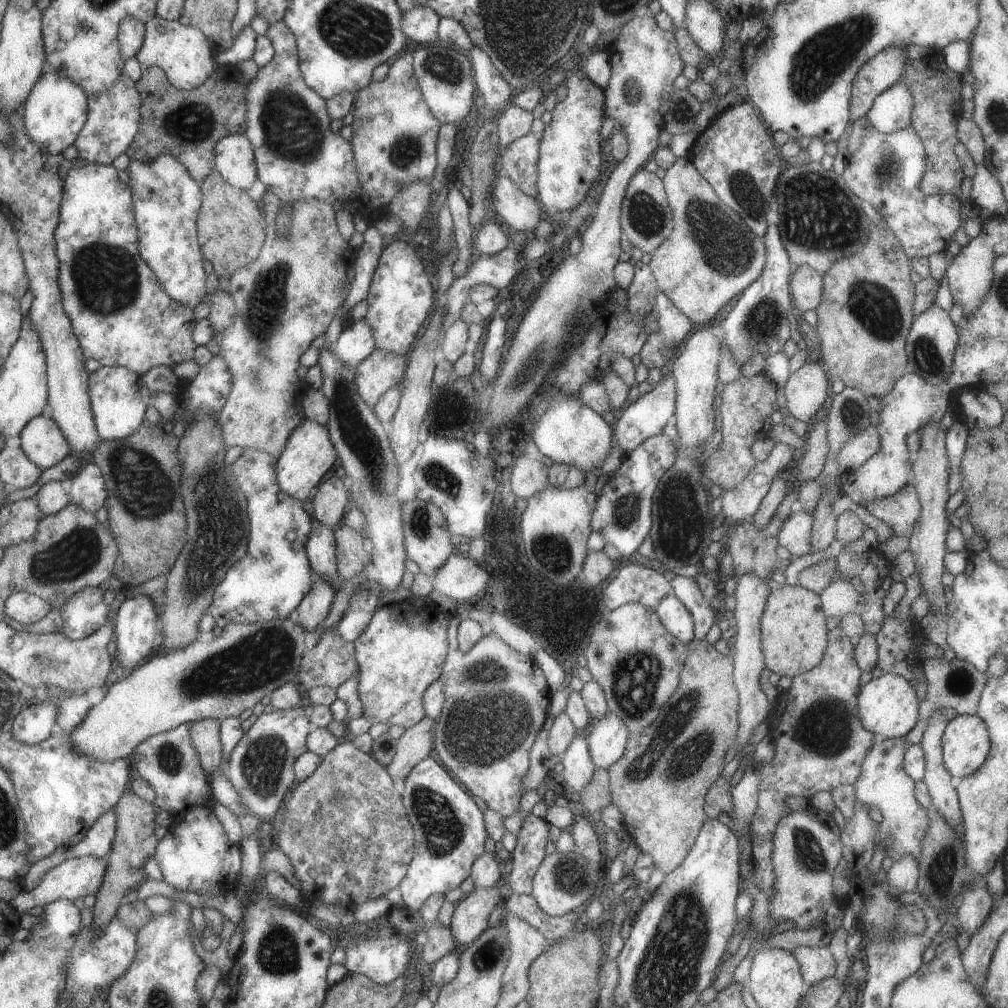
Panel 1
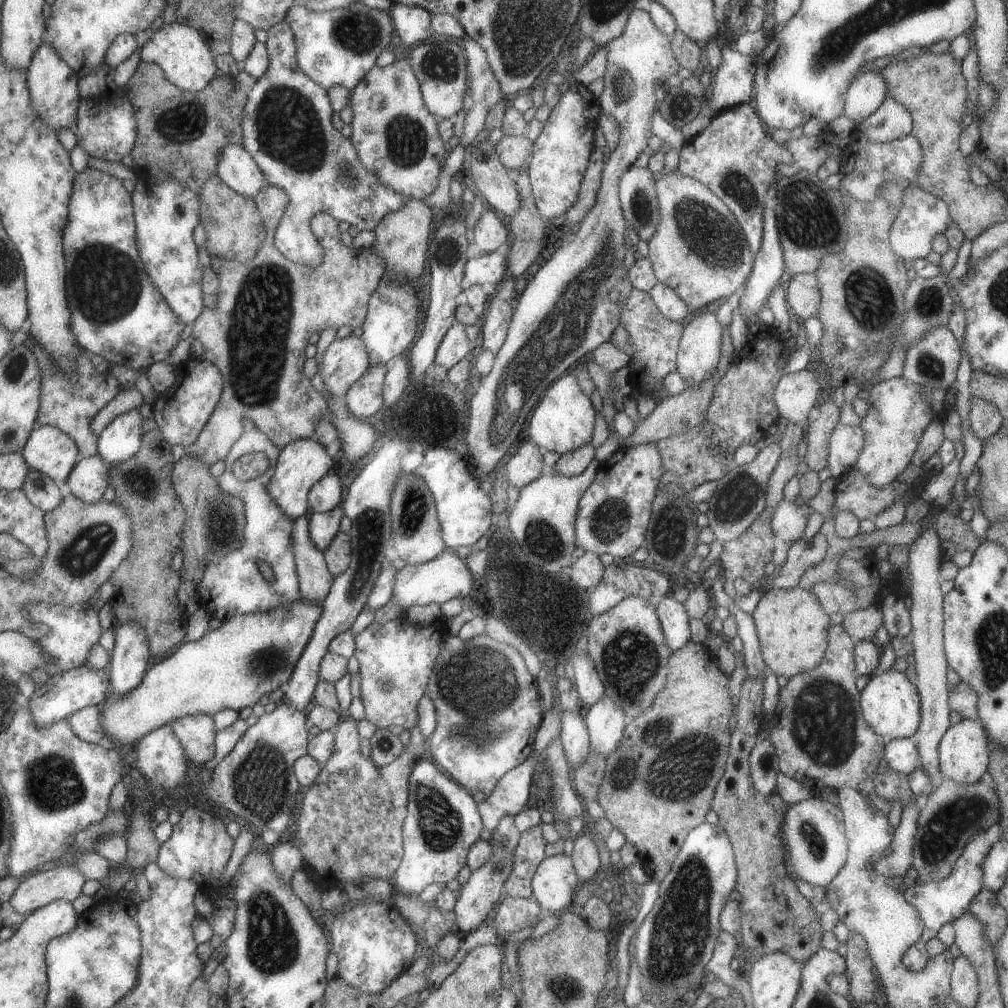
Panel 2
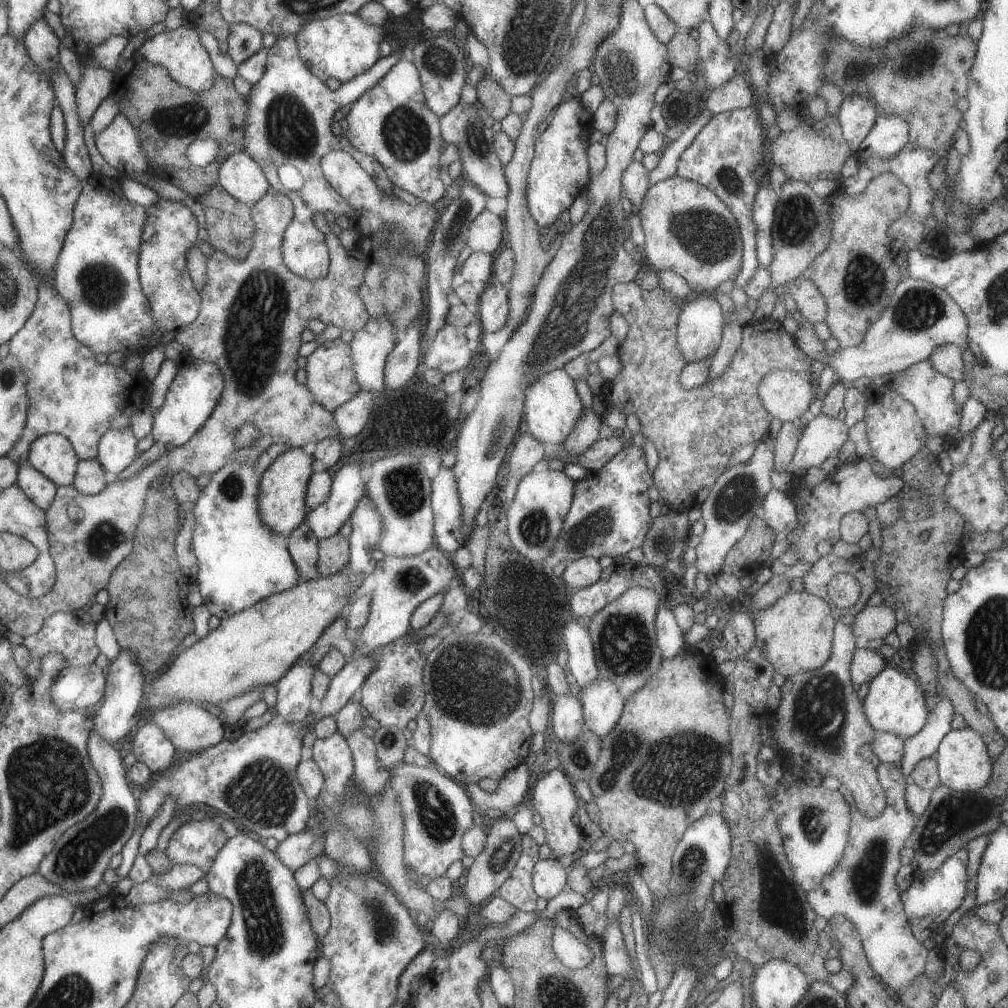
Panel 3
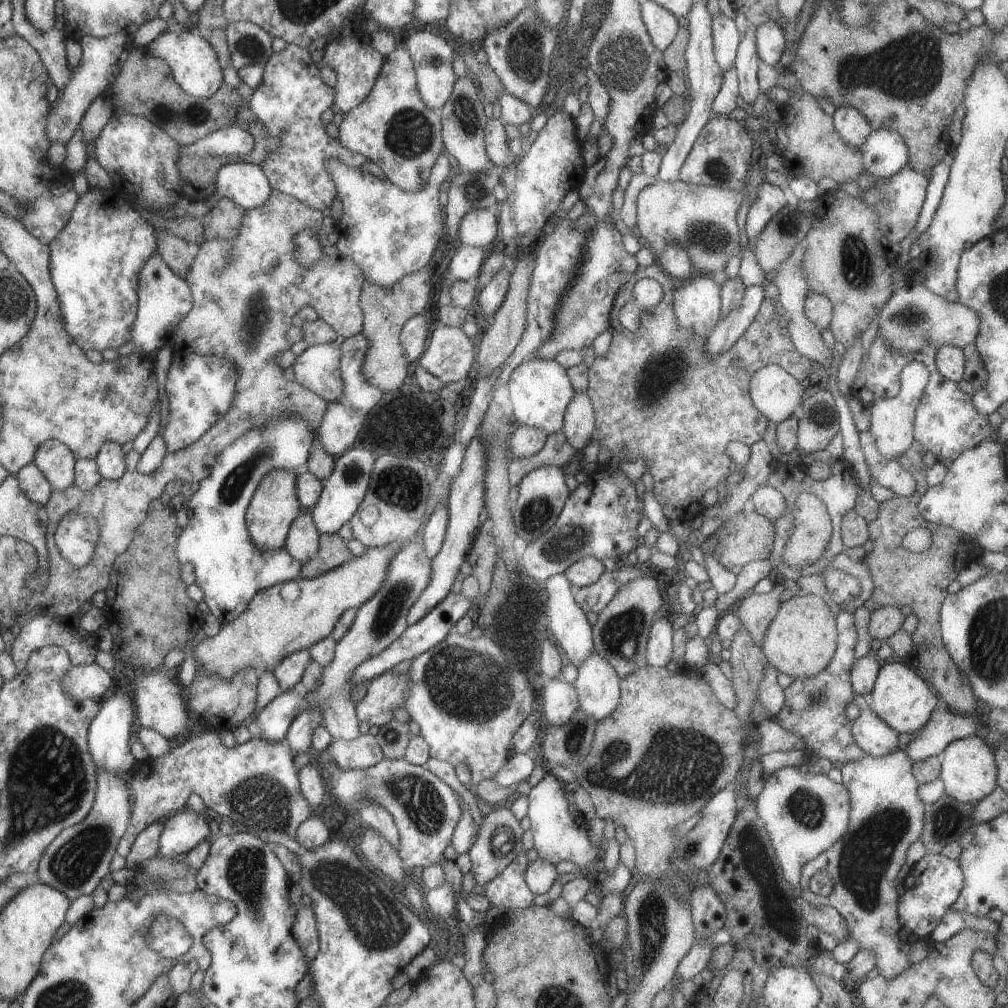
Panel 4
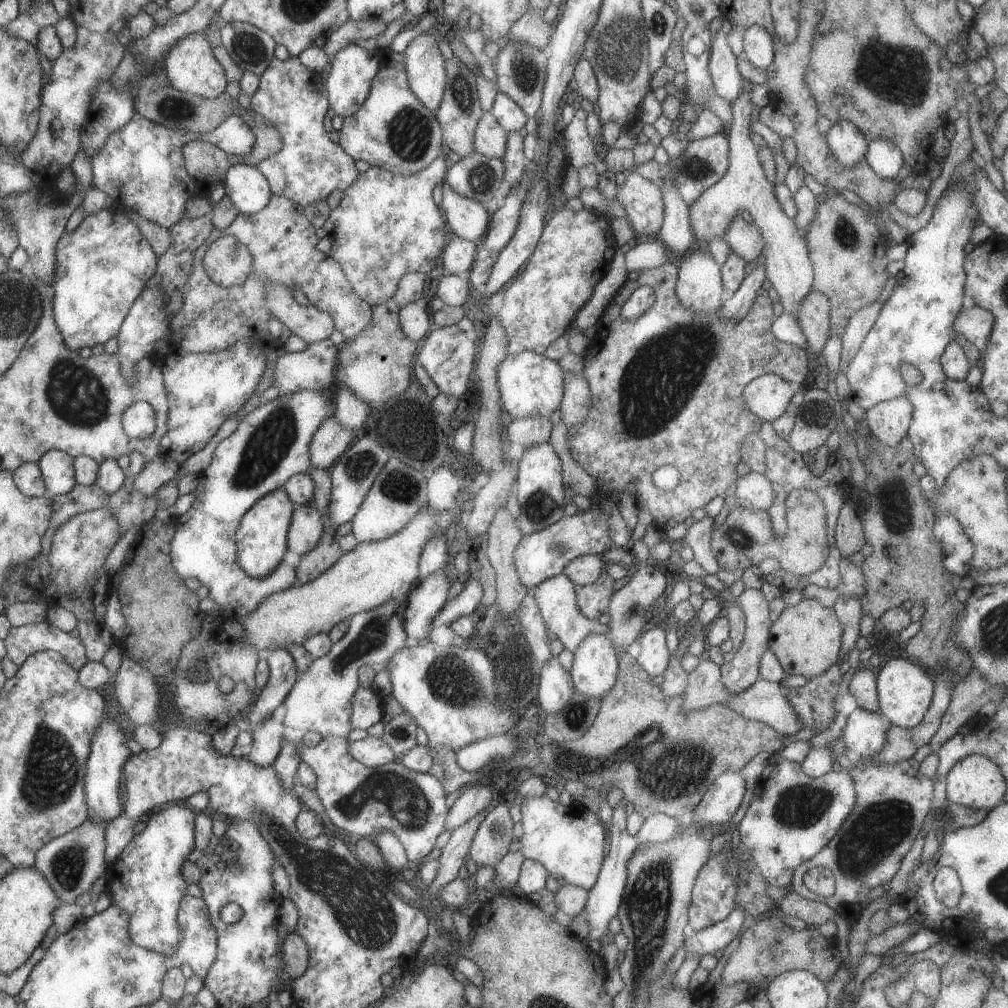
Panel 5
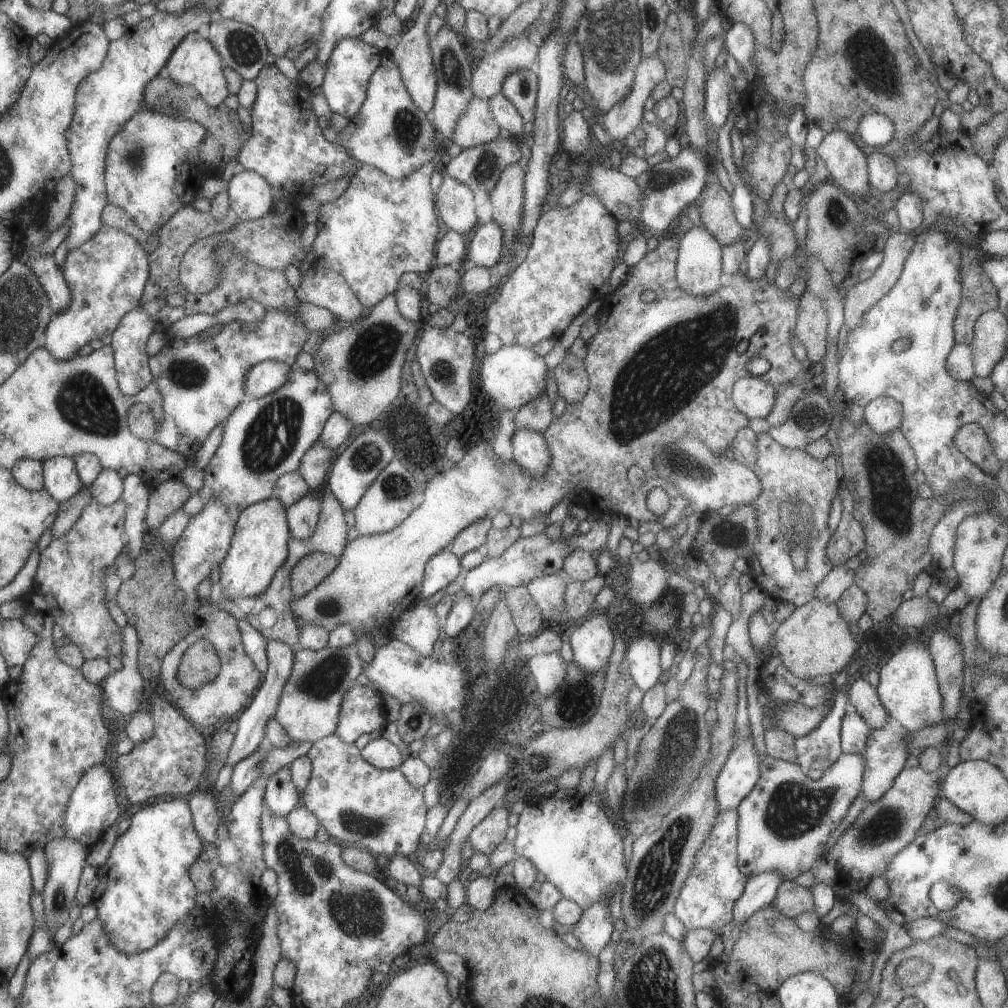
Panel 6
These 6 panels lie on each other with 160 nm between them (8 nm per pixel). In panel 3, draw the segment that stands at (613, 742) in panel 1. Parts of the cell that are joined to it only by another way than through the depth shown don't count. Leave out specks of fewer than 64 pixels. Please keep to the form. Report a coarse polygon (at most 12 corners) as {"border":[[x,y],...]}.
{"border":[[598,676],[577,697],[584,728],[600,739],[623,712],[617,687]]}

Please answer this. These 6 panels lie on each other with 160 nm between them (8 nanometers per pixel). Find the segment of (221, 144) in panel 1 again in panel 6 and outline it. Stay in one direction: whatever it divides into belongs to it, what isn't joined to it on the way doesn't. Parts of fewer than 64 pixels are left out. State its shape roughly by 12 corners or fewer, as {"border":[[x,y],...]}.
{"border":[[237,168],[227,183],[230,210],[257,220],[274,194],[255,171]]}

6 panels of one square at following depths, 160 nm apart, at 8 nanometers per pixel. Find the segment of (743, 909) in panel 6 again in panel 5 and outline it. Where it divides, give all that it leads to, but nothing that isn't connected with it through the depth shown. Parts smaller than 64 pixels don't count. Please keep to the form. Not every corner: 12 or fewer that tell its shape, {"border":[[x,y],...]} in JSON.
{"border":[[740,909],[688,933],[687,955],[712,954],[740,936],[748,924]]}

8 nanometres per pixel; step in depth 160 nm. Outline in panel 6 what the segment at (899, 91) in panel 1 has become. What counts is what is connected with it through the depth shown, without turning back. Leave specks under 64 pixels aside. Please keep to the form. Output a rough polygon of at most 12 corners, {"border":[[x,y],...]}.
{"border":[[866,156],[869,185],[887,192],[900,183],[894,160]]}

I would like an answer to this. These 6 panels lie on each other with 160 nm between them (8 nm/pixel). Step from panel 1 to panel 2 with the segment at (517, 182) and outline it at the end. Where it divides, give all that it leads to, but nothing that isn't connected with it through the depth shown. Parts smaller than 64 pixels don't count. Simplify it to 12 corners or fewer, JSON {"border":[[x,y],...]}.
{"border":[[502,135],[494,146],[510,171],[529,163],[533,142],[526,136]]}

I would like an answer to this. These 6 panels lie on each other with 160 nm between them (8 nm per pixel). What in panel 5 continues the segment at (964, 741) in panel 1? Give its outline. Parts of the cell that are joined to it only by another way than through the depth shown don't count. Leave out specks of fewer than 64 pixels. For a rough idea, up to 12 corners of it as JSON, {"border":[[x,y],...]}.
{"border":[[968,754],[946,774],[947,803],[988,812],[1006,789],[1000,768]]}

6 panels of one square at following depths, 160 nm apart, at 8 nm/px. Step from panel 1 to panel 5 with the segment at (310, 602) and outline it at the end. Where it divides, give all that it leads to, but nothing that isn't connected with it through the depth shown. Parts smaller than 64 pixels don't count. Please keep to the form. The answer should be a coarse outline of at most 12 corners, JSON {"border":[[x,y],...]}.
{"border":[[314,504],[295,506],[286,547],[299,556],[315,548],[323,532]]}

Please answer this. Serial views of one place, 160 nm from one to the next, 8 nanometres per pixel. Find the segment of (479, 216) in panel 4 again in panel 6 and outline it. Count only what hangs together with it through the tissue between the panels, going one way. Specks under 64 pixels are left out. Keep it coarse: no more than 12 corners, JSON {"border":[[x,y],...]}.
{"border":[[441,174],[437,216],[465,234],[477,222],[473,191]]}

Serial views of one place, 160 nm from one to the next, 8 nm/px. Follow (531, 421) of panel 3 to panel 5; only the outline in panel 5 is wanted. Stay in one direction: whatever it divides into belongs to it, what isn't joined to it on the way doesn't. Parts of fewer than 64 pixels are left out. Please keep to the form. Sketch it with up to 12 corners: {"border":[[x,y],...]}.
{"border":[[533,351],[497,371],[506,418],[560,407],[564,370]]}

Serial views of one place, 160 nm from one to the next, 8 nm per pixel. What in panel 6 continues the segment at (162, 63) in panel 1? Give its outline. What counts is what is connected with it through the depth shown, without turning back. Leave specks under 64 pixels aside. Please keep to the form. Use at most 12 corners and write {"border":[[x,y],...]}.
{"border":[[199,33],[186,34],[165,64],[212,107],[230,92],[223,62]]}

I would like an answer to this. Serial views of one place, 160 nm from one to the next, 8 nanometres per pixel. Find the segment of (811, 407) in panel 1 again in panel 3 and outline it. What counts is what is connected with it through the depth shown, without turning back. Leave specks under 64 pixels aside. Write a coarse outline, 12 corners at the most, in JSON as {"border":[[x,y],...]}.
{"border":[[770,370],[756,390],[765,410],[791,423],[812,402],[806,375]]}

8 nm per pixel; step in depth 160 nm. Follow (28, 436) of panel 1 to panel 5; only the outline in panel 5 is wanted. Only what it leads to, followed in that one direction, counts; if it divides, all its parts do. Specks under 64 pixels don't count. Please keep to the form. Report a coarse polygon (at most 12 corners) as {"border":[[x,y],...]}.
{"border":[[51,449],[39,459],[50,495],[78,483],[74,457]]}

